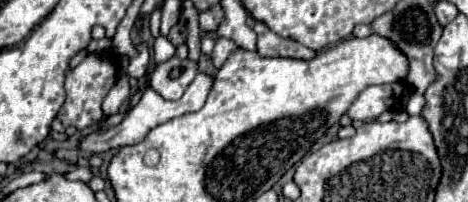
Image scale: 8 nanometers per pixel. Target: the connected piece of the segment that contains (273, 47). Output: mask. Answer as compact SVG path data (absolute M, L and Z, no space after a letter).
M255 22L253 32L257 34L257 54L261 56L287 56L287 58L313 58L315 50L309 50L295 40L281 38L273 30L269 30L263 22Z

